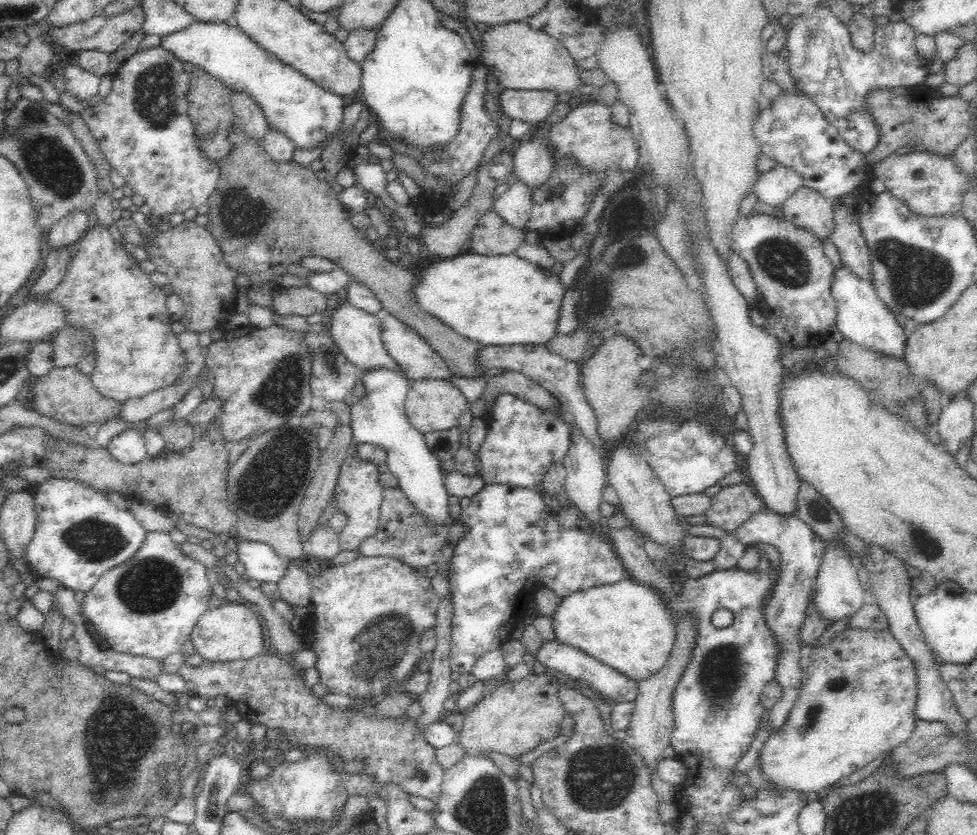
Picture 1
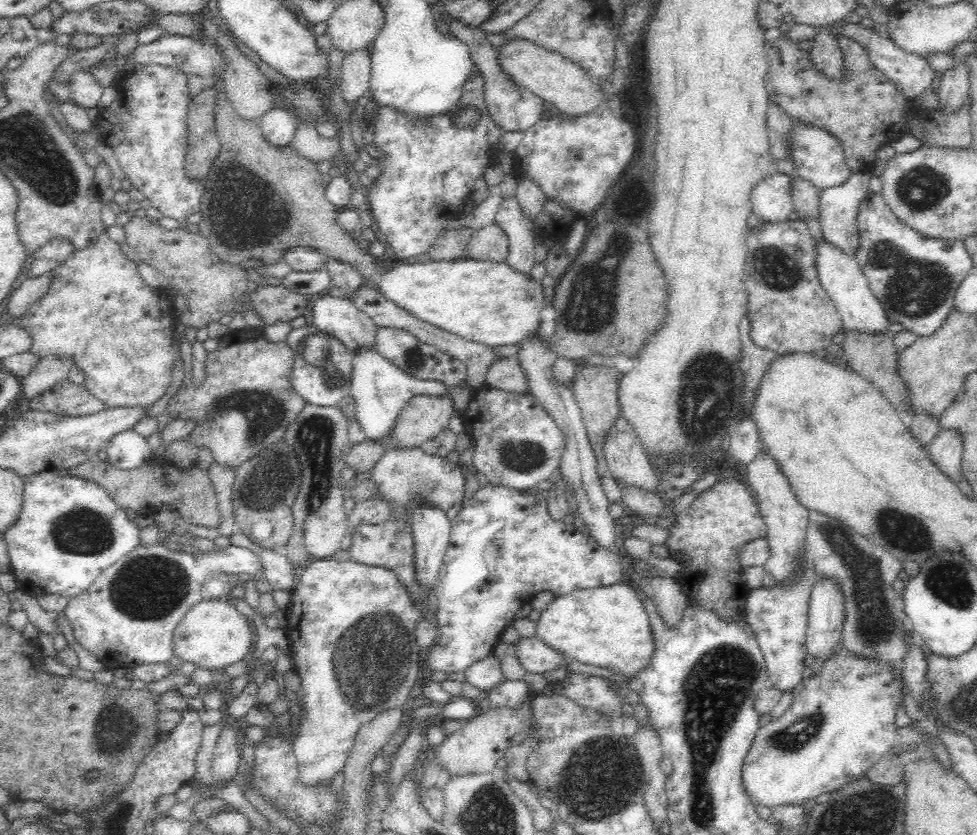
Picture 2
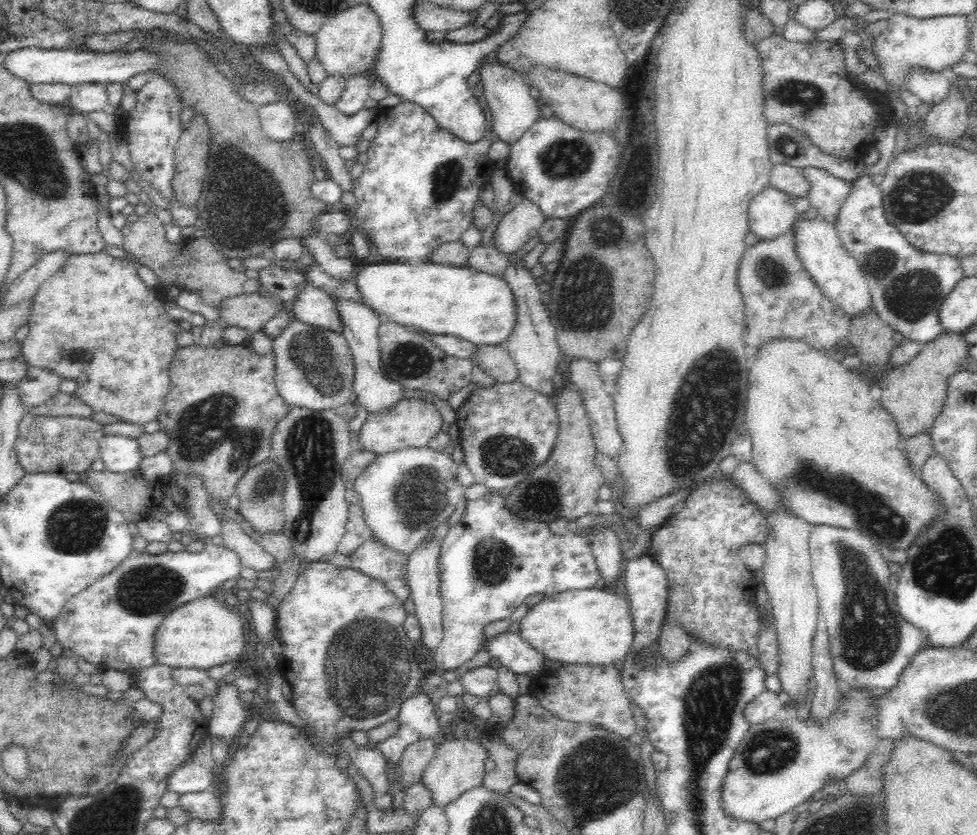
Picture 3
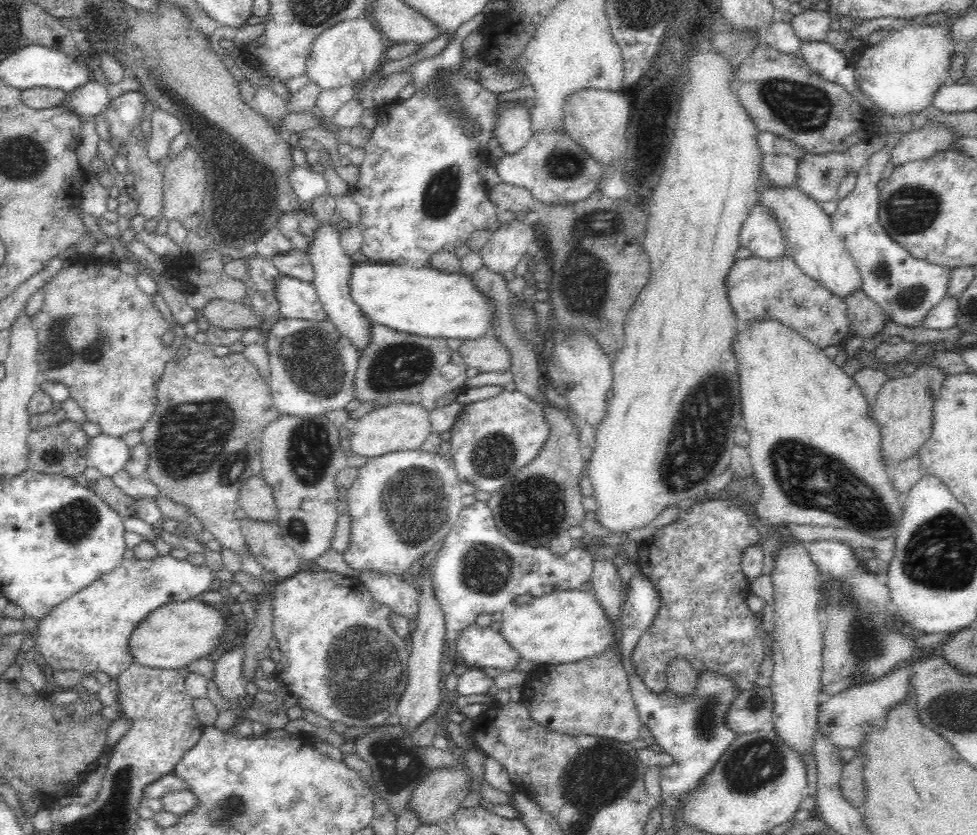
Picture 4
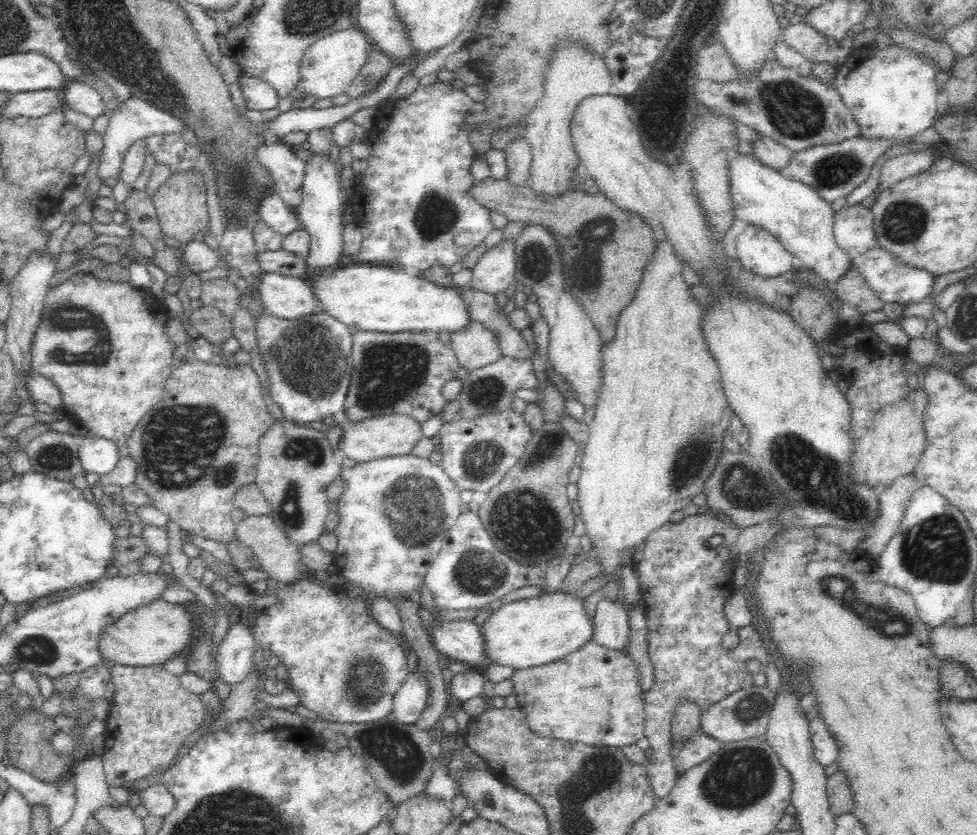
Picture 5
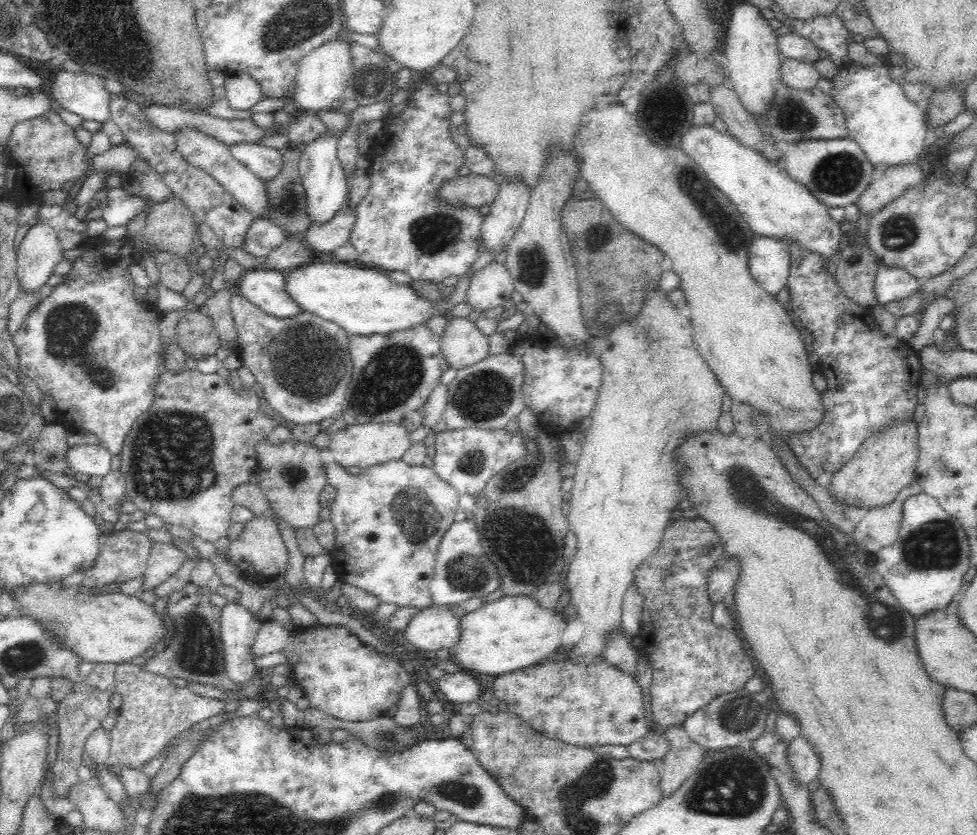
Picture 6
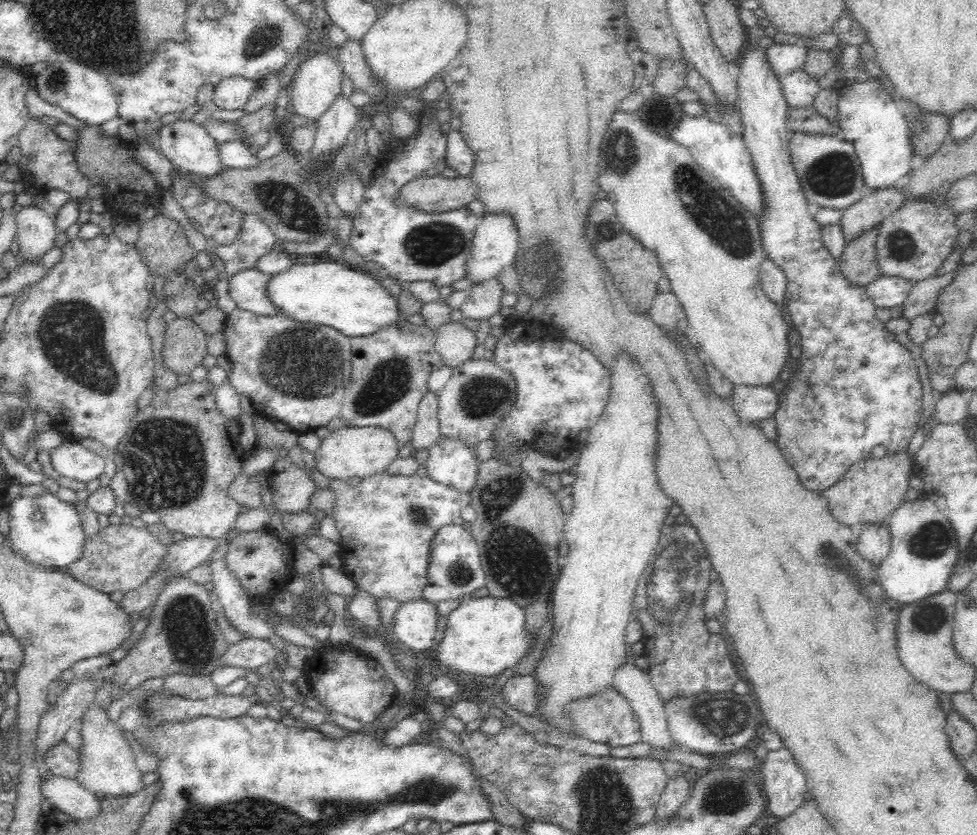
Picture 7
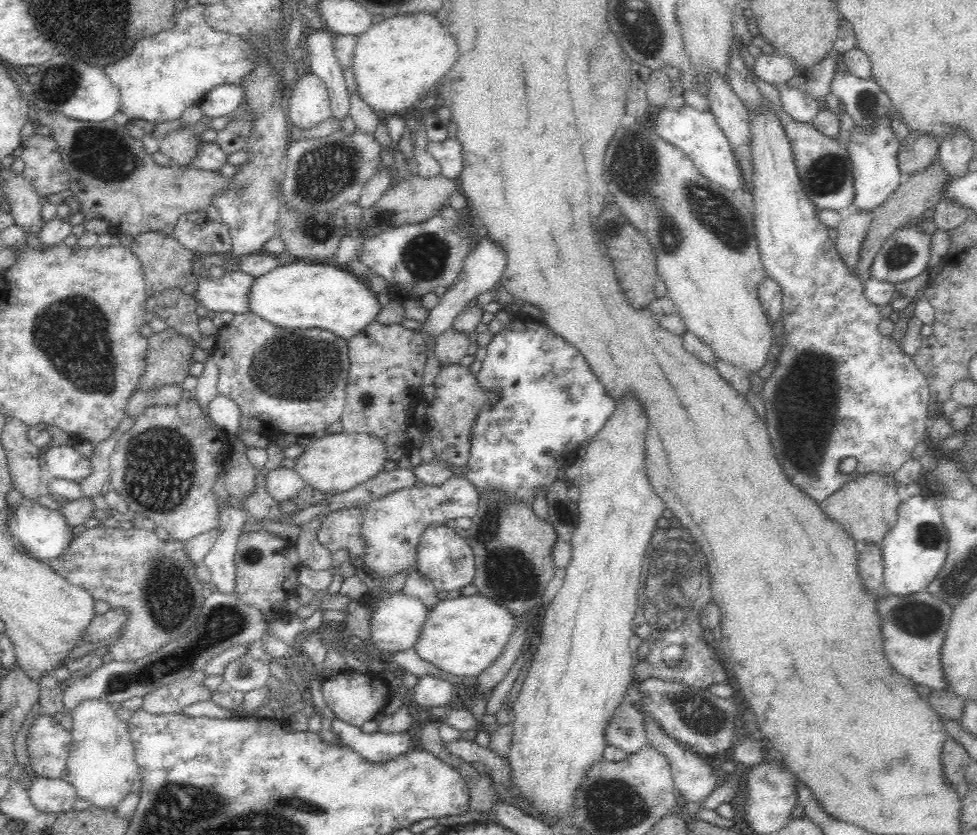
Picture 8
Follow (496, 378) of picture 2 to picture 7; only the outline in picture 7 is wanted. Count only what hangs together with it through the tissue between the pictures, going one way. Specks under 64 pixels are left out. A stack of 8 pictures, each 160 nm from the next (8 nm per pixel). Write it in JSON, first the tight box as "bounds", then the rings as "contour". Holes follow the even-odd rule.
{"bounds":[434,321,477,368],"contour":[[[460,321],[440,325],[435,331],[434,348],[443,364],[454,368],[470,360],[477,346],[474,336],[474,332]]]}

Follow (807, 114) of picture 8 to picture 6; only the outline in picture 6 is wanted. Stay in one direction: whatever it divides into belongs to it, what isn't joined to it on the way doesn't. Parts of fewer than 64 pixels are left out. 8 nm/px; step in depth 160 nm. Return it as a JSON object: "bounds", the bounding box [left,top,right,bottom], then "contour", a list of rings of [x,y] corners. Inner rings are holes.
{"bounds":[780,60,821,91],"contour":[[[800,60],[781,61],[780,78],[791,89],[807,91],[816,88],[821,79],[812,62]]]}

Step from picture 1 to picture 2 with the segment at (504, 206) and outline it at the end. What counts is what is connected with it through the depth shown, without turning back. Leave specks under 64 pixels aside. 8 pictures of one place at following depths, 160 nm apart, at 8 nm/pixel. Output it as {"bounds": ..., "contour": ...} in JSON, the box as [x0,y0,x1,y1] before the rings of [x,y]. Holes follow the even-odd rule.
{"bounds":[495,197,536,277],"contour":[[[515,197],[503,199],[495,216],[495,222],[507,234],[509,240],[508,266],[526,277],[530,277],[536,265],[534,255],[535,223],[522,211]]]}

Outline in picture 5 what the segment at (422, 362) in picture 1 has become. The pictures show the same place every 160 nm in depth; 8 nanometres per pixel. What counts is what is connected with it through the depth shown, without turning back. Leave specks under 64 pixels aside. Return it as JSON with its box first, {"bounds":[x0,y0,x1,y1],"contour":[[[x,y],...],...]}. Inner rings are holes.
{"bounds":[342,330,458,424],"contour":[[[431,330],[399,333],[354,331],[350,353],[354,371],[345,402],[342,404],[346,424],[387,414],[404,414],[421,423],[431,416],[438,415],[446,403],[440,390],[448,380],[454,379],[458,368],[453,350],[448,343],[442,343],[438,339],[438,334]]]}

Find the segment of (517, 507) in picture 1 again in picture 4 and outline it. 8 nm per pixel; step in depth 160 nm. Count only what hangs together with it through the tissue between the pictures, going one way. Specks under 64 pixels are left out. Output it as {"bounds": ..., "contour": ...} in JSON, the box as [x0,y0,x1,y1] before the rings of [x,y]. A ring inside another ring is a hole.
{"bounds":[428,501,593,661],"contour":[[[476,501],[465,507],[459,514],[455,526],[443,540],[444,544],[436,551],[428,570],[433,595],[444,613],[446,627],[445,638],[448,639],[451,657],[455,661],[456,638],[464,626],[475,624],[476,616],[482,613],[506,613],[517,596],[530,594],[533,598],[544,597],[556,591],[577,590],[581,584],[588,582],[593,571],[591,554],[582,545],[576,544],[565,555],[556,556],[546,547],[532,547],[528,543],[514,543],[503,536],[494,526],[494,520],[485,502]]]}

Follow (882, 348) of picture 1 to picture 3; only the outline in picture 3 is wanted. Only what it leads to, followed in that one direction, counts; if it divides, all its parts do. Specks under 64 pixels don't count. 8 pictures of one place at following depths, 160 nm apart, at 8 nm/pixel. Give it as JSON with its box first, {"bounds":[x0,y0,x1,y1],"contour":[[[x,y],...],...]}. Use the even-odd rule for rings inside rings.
{"bounds":[792,215,871,316],"contour":[[[801,215],[792,224],[794,250],[802,262],[804,270],[814,279],[826,298],[839,306],[847,315],[858,316],[866,308],[871,308],[870,291],[864,273],[850,253],[843,247],[832,222],[821,217],[802,218]]]}

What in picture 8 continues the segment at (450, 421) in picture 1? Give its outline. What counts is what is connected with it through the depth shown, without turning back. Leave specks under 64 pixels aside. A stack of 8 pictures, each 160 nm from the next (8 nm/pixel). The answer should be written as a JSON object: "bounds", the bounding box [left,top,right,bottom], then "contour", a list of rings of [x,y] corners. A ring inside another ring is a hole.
{"bounds":[293,433,387,496],"contour":[[[335,433],[315,439],[306,446],[303,454],[296,459],[293,473],[302,478],[306,486],[322,492],[325,496],[351,490],[354,486],[367,482],[383,470],[387,460],[384,441],[369,434]]]}

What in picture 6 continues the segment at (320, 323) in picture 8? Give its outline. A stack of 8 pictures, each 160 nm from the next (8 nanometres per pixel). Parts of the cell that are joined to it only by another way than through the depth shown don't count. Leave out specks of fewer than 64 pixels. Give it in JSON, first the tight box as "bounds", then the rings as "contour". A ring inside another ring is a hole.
{"bounds":[284,262,436,335],"contour":[[[322,262],[295,267],[284,274],[284,291],[300,307],[300,312],[314,313],[336,323],[348,335],[388,334],[424,324],[436,314],[432,307],[434,301],[420,297],[406,284],[392,282],[385,272],[374,268],[354,268],[344,262]]]}

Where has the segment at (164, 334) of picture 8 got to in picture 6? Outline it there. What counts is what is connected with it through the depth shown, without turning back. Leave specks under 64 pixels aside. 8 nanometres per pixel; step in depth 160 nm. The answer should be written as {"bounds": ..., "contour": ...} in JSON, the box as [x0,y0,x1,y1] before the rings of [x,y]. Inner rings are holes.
{"bounds":[174,310,220,361],"contour":[[[200,310],[187,311],[180,316],[174,339],[184,356],[188,354],[195,361],[215,355],[220,344],[212,319]]]}

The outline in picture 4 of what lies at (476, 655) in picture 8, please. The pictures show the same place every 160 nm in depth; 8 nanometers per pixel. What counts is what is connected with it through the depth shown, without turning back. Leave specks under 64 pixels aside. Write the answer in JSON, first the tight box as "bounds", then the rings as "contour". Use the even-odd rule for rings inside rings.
{"bounds":[497,589,617,665],"contour":[[[578,589],[552,592],[534,598],[528,605],[512,606],[497,630],[521,659],[539,665],[576,662],[596,656],[617,643],[617,631],[612,629],[595,595]]]}

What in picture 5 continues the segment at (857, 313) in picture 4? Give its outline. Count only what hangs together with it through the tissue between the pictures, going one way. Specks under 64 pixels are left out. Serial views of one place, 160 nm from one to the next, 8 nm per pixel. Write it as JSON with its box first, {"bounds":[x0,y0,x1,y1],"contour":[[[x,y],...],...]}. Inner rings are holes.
{"bounds":[834,265,885,311],"contour":[[[851,265],[848,270],[834,283],[834,292],[842,302],[863,311],[880,310],[885,302],[872,290],[864,275],[856,265]]]}

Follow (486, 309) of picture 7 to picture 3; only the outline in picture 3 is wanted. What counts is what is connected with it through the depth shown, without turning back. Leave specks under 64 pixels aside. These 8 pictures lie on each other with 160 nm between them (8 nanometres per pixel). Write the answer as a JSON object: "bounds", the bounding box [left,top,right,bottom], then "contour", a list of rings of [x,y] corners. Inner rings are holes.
{"bounds":[492,198,545,255],"contour":[[[523,198],[521,203],[500,218],[493,232],[492,245],[498,251],[510,255],[538,236],[545,219],[538,205]]]}

